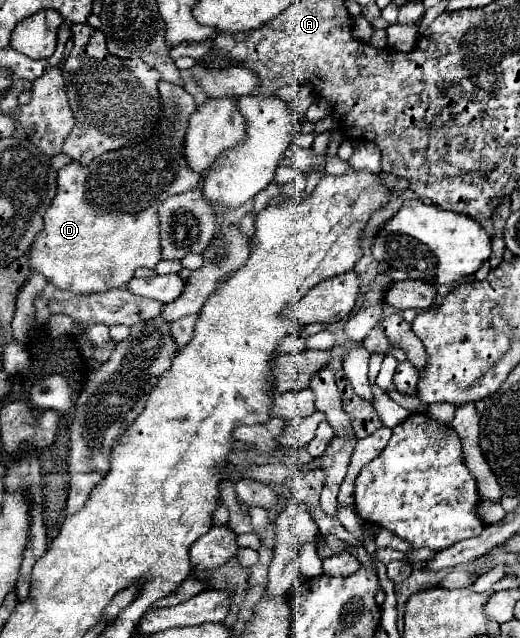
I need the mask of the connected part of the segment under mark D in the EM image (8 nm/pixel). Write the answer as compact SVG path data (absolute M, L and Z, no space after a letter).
M165 81L159 83L159 93L163 115L151 139L127 149L117 149L115 153L105 153L89 167L69 163L57 173L57 195L45 211L45 229L35 237L29 249L31 271L45 275L57 289L71 289L73 293L123 289L133 279L137 267L153 269L161 261L157 209L167 197L195 189L201 175L191 173L191 169L183 165L183 137L189 117L197 109L195 99L183 87Z

